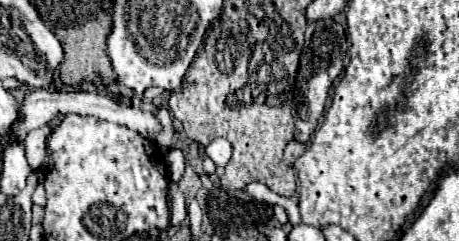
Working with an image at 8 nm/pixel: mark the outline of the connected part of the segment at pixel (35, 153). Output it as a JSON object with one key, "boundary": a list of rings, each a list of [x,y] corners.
{"boundary":[[[44,125],[40,129],[34,129],[26,135],[24,143],[26,143],[26,159],[30,161],[32,169],[38,169],[42,165],[42,161],[46,159],[46,139],[50,135],[50,127]]]}

